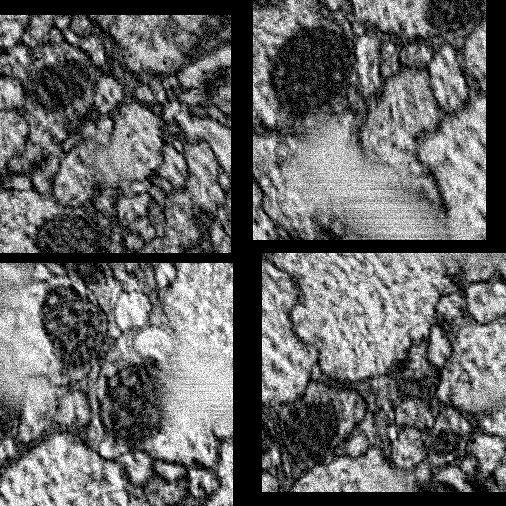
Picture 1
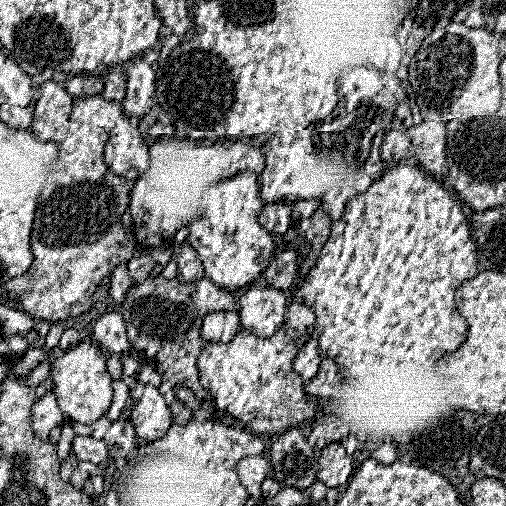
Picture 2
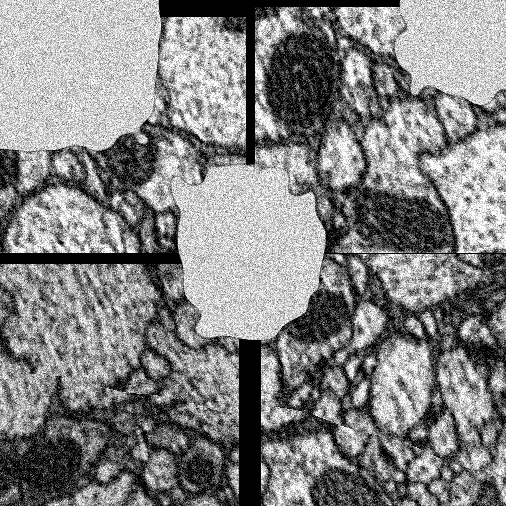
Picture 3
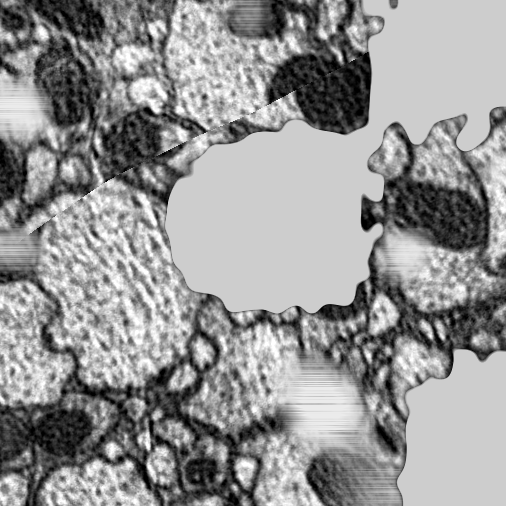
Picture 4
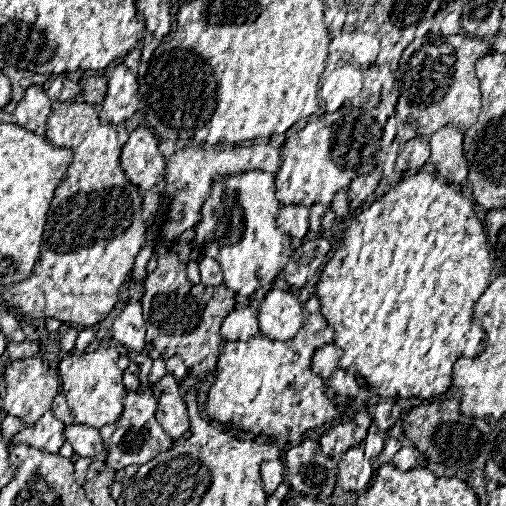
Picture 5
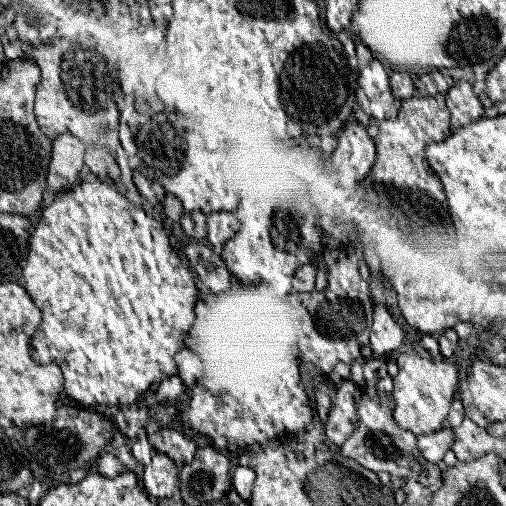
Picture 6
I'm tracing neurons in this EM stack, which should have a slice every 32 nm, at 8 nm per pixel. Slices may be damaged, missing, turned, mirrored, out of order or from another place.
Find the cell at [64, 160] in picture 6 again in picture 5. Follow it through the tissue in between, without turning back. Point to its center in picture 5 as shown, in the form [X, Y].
[446, 146]

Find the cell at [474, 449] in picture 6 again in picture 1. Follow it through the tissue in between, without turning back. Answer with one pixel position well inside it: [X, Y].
[175, 169]

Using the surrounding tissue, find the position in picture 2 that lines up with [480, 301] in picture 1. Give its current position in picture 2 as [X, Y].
[270, 311]

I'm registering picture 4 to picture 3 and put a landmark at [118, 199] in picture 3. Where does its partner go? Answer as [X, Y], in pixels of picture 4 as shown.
[148, 174]

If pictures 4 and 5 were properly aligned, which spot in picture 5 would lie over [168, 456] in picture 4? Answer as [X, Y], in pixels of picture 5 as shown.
[347, 459]

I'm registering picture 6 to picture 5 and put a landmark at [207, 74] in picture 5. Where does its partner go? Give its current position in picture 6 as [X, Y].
[288, 68]

